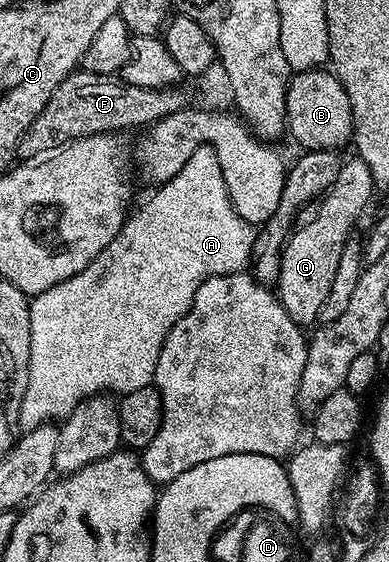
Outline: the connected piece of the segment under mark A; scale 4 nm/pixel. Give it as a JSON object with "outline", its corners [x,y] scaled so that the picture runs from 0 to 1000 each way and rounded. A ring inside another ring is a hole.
{"outline":[[[509,256],[465,302],[396,336],[404,338],[324,386],[306,418],[203,489],[121,511],[121,518],[77,534],[75,680],[59,724],[49,724],[46,765],[72,767],[139,746],[165,746],[208,714],[249,701],[319,703],[393,685],[409,625],[419,625],[440,582],[491,546],[501,518],[535,493],[627,486],[643,477],[656,407],[604,375],[563,283],[540,258]]]}

